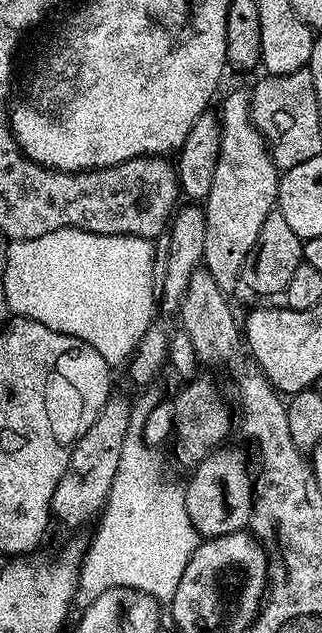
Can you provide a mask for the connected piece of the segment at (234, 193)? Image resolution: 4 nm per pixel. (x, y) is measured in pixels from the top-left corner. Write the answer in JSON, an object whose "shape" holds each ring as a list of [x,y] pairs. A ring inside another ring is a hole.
{"shape":[[[234,90],[223,100],[220,121],[220,156],[216,160],[216,176],[212,176],[212,192],[208,192],[204,203],[206,231],[202,260],[219,288],[230,292],[234,285],[239,285],[244,260],[252,252],[252,244],[256,244],[260,227],[275,209],[280,171],[252,120],[247,91]]]}

